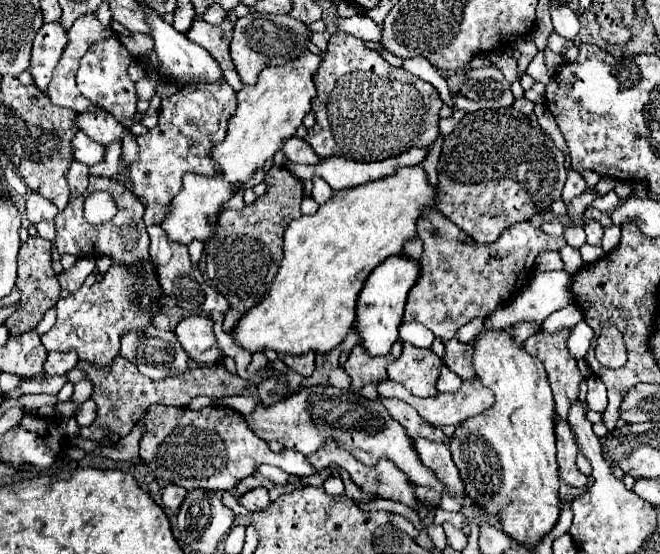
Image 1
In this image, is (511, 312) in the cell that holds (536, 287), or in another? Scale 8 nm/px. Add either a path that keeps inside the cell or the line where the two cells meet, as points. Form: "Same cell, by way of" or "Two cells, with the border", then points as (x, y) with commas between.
Same cell, by way of (525, 301)

